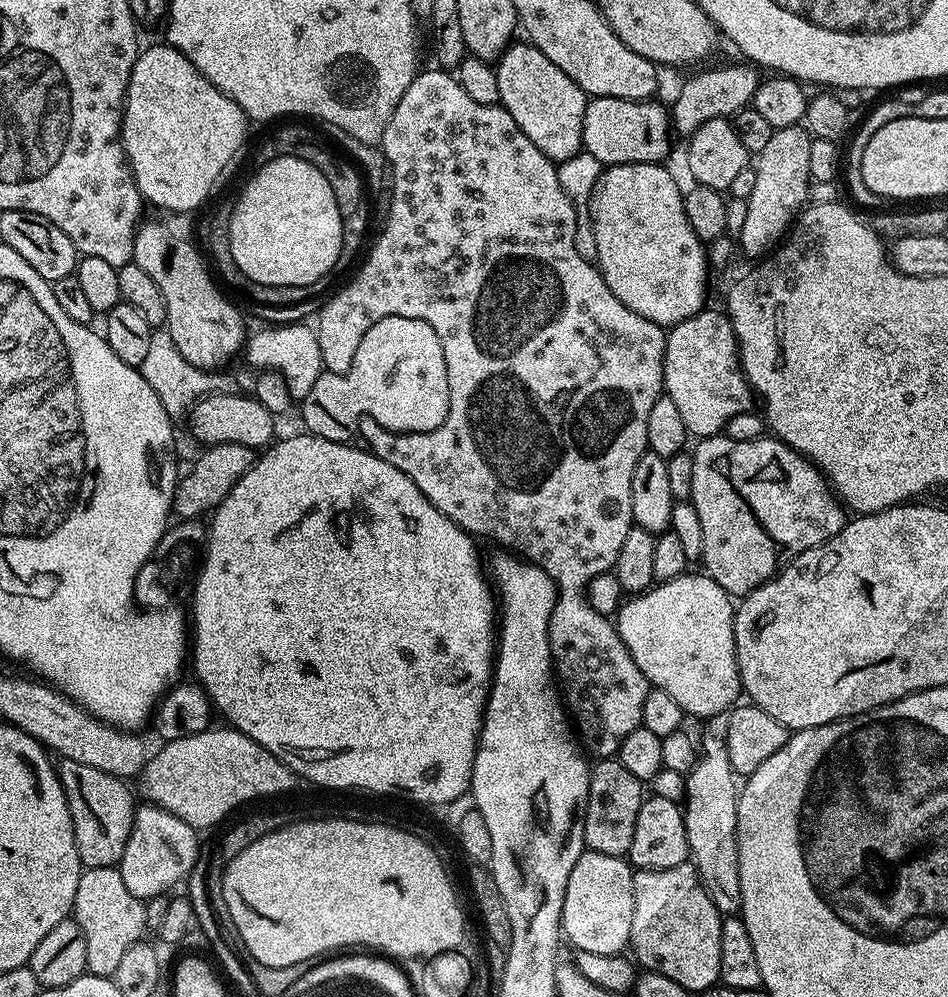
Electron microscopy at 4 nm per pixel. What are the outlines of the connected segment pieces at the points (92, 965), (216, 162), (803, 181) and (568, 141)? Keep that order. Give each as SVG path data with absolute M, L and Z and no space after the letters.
M119 867L84 868L81 871L71 915L78 926L82 926L82 938L86 938L86 966L91 975L110 978L114 970L118 970L126 950L145 935L147 918L144 907L145 901L126 890Z
M167 42L156 44L153 48L148 48L137 55L134 62L134 70L130 74L130 82L128 83L128 93L124 96L124 115L120 118L120 142L124 146L124 157L128 159L128 169L132 171L134 182L138 186L140 195L144 197L149 205L152 204L156 208L165 208L168 212L192 212L208 195L212 192L212 187L216 184L216 179L224 172L224 167L231 162L236 156L236 151L244 144L244 135L248 132L250 121L244 115L243 110L238 107L233 100L226 94L222 94L222 90L218 90L218 86L210 83L206 77L198 71L190 62L190 58L186 58L177 48L173 48Z
M803 126L777 128L769 144L754 160L756 177L750 194L748 209L738 230L738 248L748 256L764 258L785 239L798 213L805 207L810 185L810 137Z
M531 42L523 43L509 44L495 61L499 105L508 111L514 122L518 122L518 130L522 130L522 134L526 134L526 138L530 138L530 142L534 142L534 146L538 146L538 150L546 154L546 158L559 162L578 154L583 149L582 122L590 97L582 90L582 86L578 86L578 82L574 82L574 78L570 78L570 74L562 74L562 70L558 70L558 66L554 66L554 62L550 62L550 58L542 54L542 50L535 48Z

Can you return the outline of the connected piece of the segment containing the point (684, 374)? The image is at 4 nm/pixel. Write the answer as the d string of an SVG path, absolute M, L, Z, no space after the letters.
M712 306L667 329L664 341L664 392L678 406L693 437L715 436L727 420L754 404L754 393L740 369L734 326L727 311Z

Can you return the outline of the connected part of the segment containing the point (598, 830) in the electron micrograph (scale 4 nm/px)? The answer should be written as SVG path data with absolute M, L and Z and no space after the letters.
M600 758L591 765L588 774L588 804L584 807L584 846L587 851L597 852L598 854L610 854L611 856L627 857L630 850L630 841L634 838L634 822L638 820L638 810L642 806L642 802L646 798L646 788L641 780L634 778L634 774L630 774L630 770L626 770L626 766L620 764L616 758Z

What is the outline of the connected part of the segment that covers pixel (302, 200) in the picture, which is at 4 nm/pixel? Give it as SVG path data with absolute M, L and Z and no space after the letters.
M291 154L273 155L273 160L268 160L252 177L248 180L248 185L240 192L240 197L236 200L236 205L232 208L232 216L227 217L229 226L230 252L233 254L233 260L237 264L238 270L242 275L258 284L265 284L267 287L272 286L298 286L304 287L307 284L324 280L327 272L342 260L340 251L342 250L342 230L344 229L344 215L338 210L338 202L334 198L334 190L330 190L330 182L326 182L326 174L318 170L310 162Z

